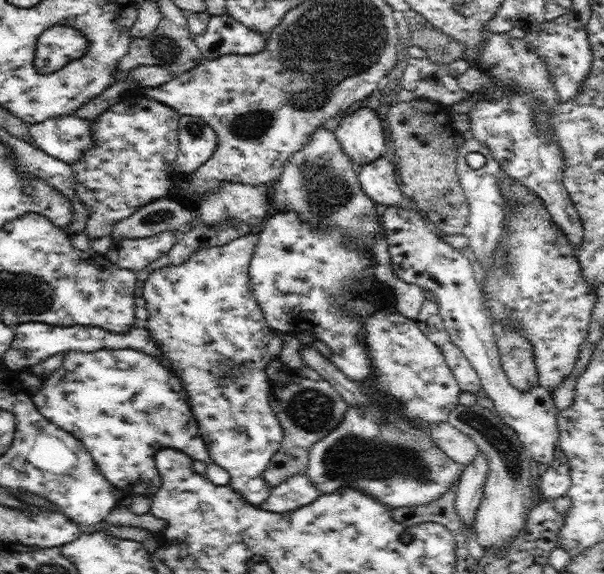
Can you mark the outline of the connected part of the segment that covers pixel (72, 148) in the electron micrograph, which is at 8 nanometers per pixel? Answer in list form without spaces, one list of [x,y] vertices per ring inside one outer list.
[[[76,114],[64,115],[30,125],[28,133],[44,153],[70,164],[80,161],[86,149],[94,143],[92,126],[94,120],[88,121]]]

